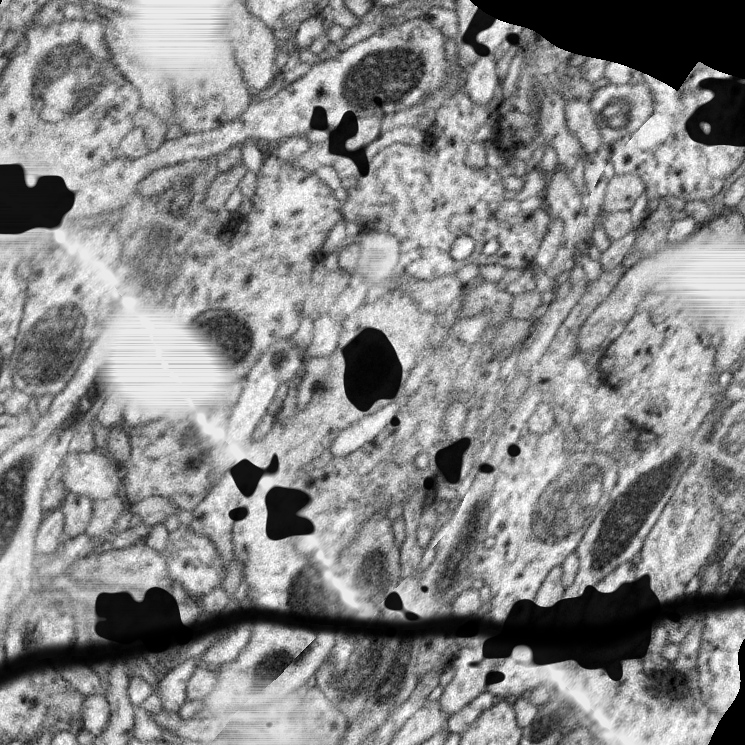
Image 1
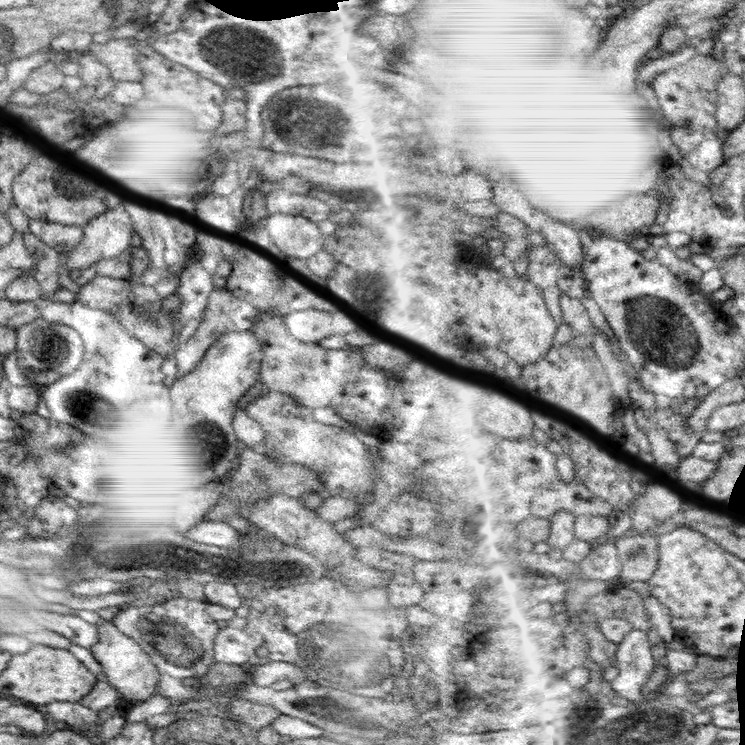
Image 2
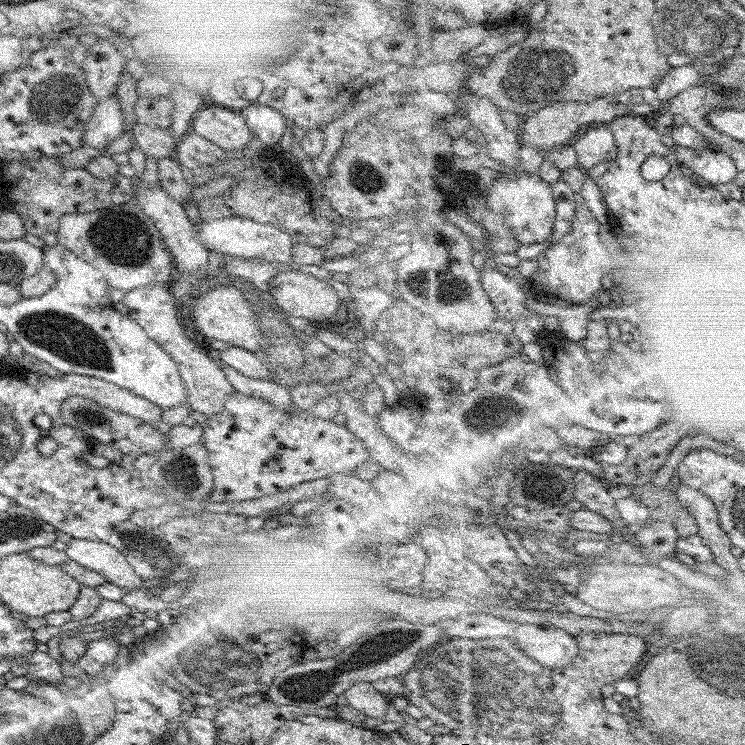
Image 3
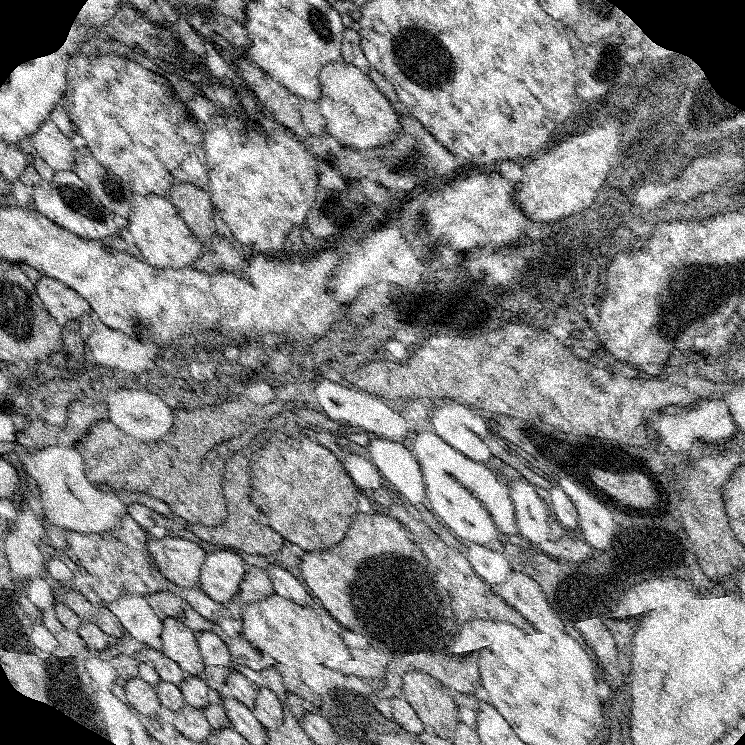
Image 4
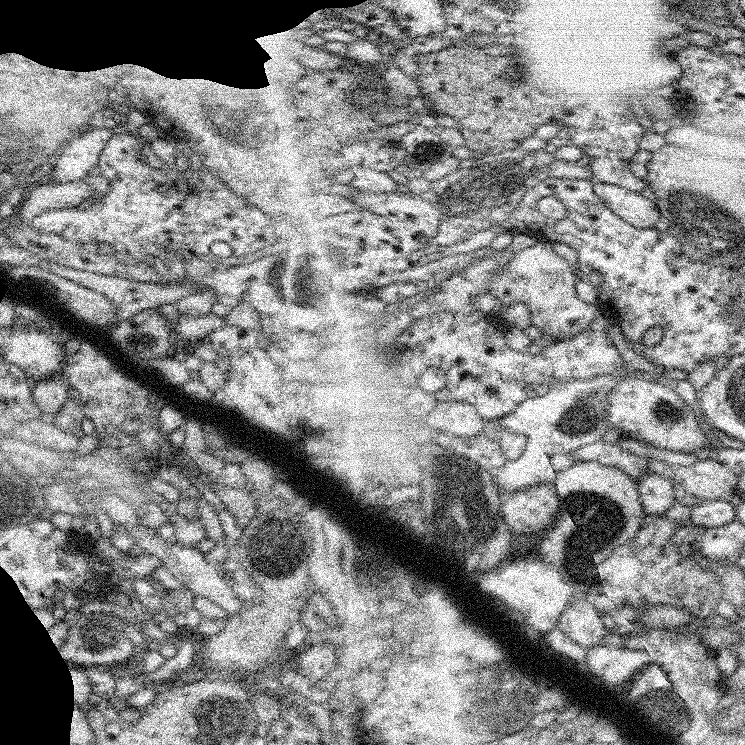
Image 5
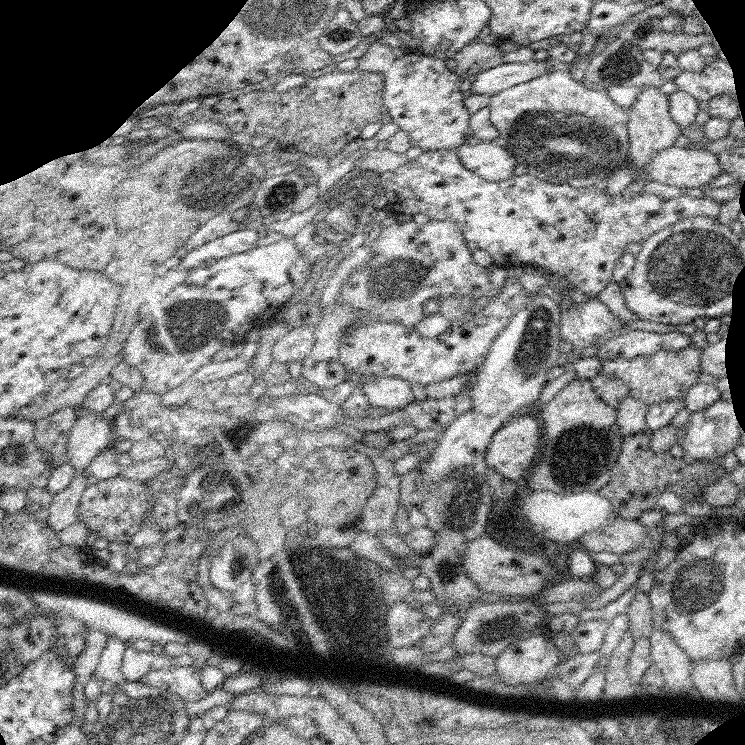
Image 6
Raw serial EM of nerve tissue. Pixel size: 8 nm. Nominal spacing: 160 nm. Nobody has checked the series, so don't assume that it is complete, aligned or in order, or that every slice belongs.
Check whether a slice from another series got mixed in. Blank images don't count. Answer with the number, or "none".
4

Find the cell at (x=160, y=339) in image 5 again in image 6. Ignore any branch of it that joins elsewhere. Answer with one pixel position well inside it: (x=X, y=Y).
(x=51, y=432)

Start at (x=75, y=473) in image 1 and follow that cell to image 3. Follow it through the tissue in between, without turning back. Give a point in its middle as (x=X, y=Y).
(x=227, y=129)

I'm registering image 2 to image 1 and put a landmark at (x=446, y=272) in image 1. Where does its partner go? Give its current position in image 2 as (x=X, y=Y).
(x=535, y=430)

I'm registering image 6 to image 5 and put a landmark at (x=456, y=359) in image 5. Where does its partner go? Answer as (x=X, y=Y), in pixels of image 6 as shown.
(x=366, y=349)

